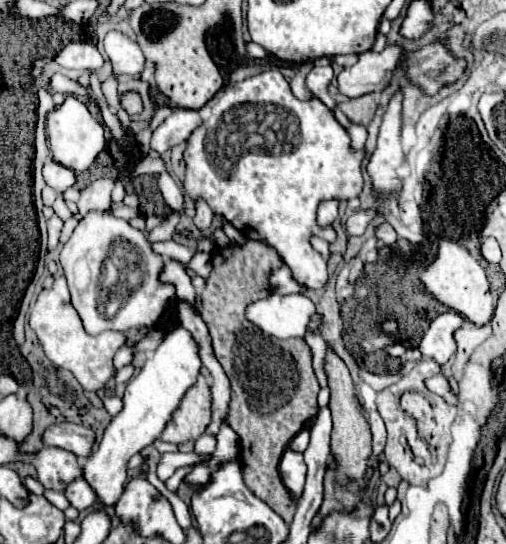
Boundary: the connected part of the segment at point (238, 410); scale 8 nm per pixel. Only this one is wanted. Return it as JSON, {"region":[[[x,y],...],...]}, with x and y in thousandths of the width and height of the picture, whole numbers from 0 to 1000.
{"region":[[[508,441],[484,452],[425,456],[421,500],[397,533],[397,581],[421,621],[425,654],[457,699],[453,783],[476,809],[484,890],[528,923],[567,963],[583,945],[583,919],[551,875],[551,846],[575,805],[626,761],[630,706],[615,676],[615,647],[599,621],[551,625],[528,618],[488,588],[488,559],[536,540],[528,500],[551,489],[551,467]]]}

